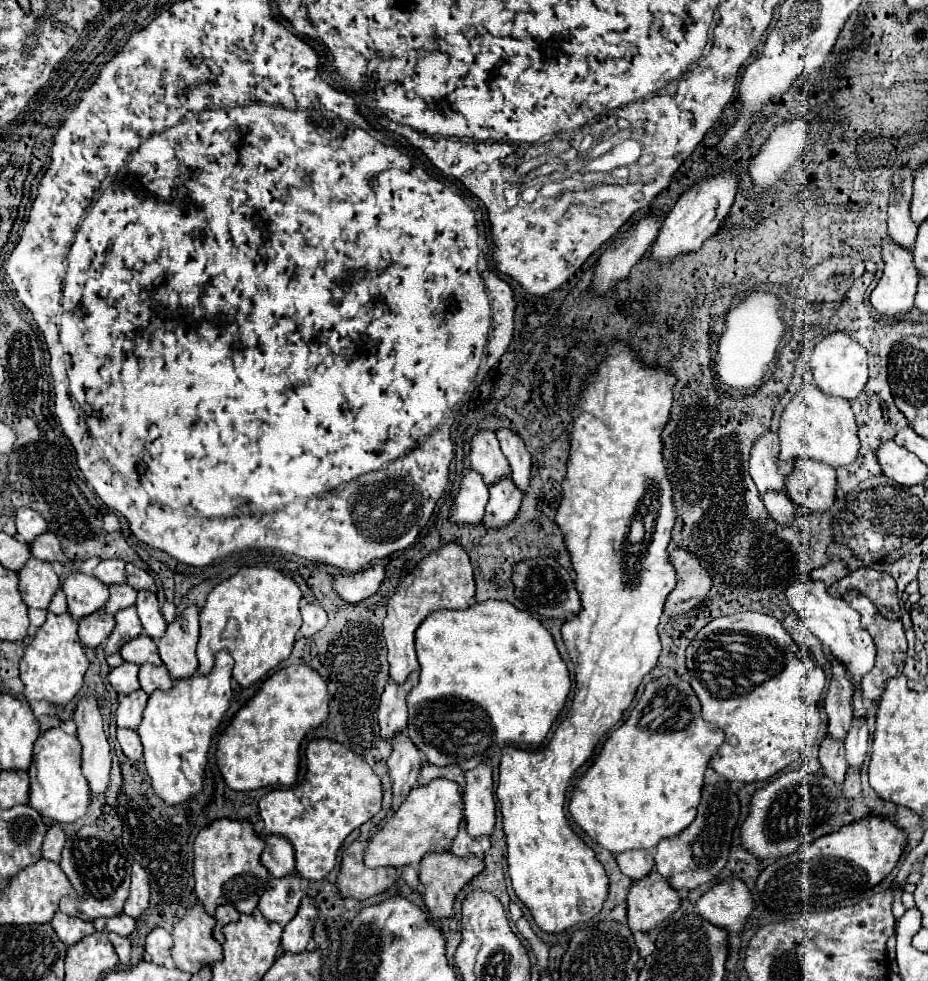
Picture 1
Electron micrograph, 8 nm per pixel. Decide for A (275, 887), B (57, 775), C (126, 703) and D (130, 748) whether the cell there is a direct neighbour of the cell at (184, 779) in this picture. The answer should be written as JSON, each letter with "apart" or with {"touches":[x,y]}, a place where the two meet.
{"A":"apart","B":"apart","C":{"touches":[143,713]},"D":{"touches":[141,745]}}

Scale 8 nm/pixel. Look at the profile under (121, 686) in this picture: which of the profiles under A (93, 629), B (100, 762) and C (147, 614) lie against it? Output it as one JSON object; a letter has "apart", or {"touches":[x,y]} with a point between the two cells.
{"A":"apart","B":"apart","C":"apart"}

